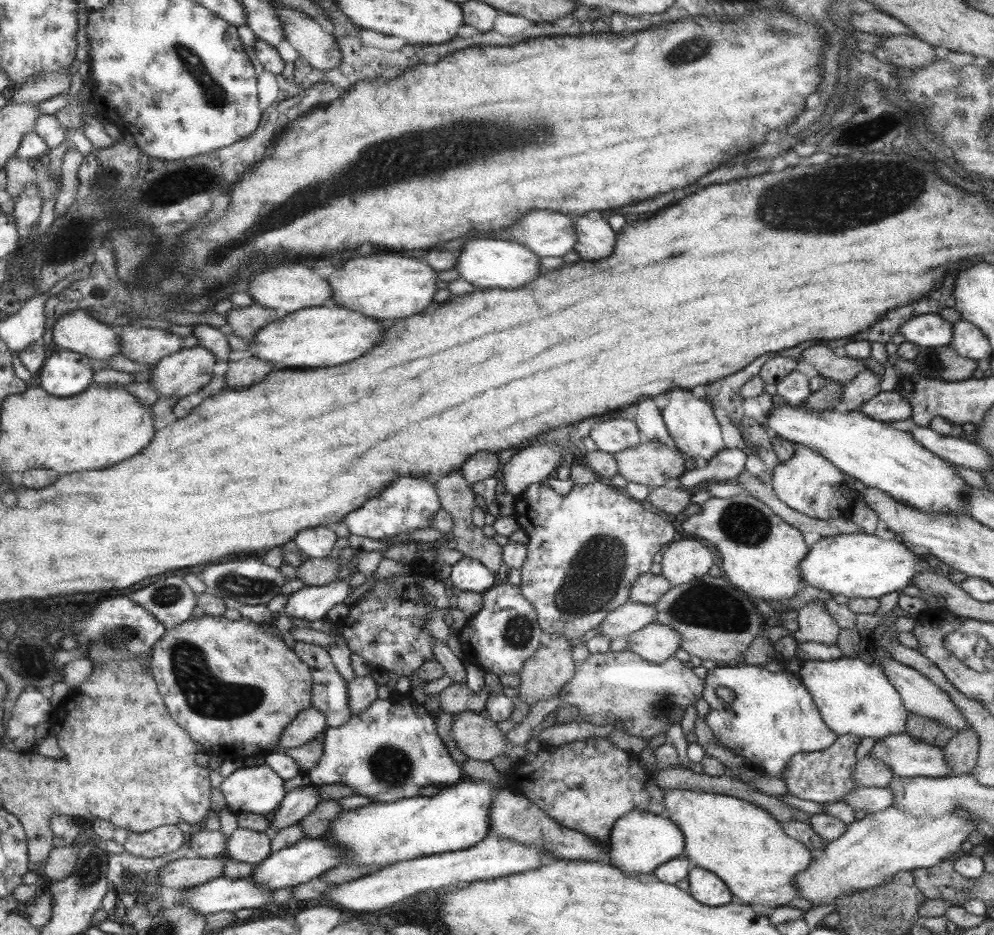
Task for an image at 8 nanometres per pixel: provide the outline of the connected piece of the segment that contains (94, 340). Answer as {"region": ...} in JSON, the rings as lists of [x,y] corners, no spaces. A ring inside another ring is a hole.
{"region":[[[85,310],[65,312],[51,333],[57,346],[65,351],[83,353],[91,360],[107,362],[121,354],[121,335]]]}

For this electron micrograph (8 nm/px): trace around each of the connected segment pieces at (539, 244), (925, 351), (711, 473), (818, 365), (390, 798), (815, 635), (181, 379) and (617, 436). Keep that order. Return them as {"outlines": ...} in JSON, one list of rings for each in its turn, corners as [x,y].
{"outlines":[[[[535,210],[515,224],[520,230],[519,243],[540,258],[566,255],[574,250],[574,244],[577,242],[574,218],[564,213]]],[[[950,345],[920,347],[917,358],[912,362],[921,376],[945,382],[965,380],[977,368],[976,360],[959,356]]],[[[737,447],[731,448],[731,450],[724,449],[718,455],[713,456],[703,468],[686,470],[674,484],[678,487],[693,488],[703,482],[723,483],[744,471],[746,456]]],[[[824,344],[805,348],[800,362],[809,365],[814,374],[843,385],[866,370],[863,360],[837,357]]],[[[392,693],[385,700],[376,698],[364,711],[351,715],[347,722],[337,728],[325,728],[321,734],[321,758],[309,770],[301,770],[309,778],[312,786],[322,784],[340,784],[353,789],[353,794],[367,796],[377,803],[393,802],[399,798],[399,788],[403,784],[415,786],[454,785],[461,778],[461,770],[455,760],[449,756],[447,748],[439,738],[433,724],[433,718],[421,705],[413,703],[409,694]]],[[[809,601],[799,608],[794,615],[798,628],[790,635],[795,642],[820,642],[821,644],[836,644],[840,628],[834,618],[825,611],[821,601]]],[[[199,346],[188,349],[182,348],[180,351],[173,352],[169,356],[163,356],[149,371],[150,386],[158,393],[158,398],[177,398],[178,400],[187,397],[188,394],[197,393],[205,386],[213,374],[213,364],[216,358],[209,350]]],[[[615,418],[615,420],[605,420],[599,422],[597,426],[592,426],[589,436],[597,445],[599,451],[608,454],[616,454],[637,446],[639,442],[639,432],[631,420],[625,418]]]]}

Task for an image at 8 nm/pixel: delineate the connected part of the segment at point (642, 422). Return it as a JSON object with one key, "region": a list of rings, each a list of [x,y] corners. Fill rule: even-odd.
{"region":[[[653,397],[643,398],[643,400],[637,403],[634,420],[637,428],[639,428],[639,432],[644,435],[645,440],[649,442],[657,440],[659,443],[673,448],[673,440],[667,433],[660,411],[657,410],[657,406],[654,404]]]}

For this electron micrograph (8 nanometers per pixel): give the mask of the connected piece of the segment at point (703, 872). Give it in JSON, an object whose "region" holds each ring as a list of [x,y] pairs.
{"region":[[[692,866],[687,873],[689,883],[689,894],[699,904],[710,905],[711,907],[724,906],[731,903],[733,894],[727,886],[719,880],[715,873],[706,869]]]}

